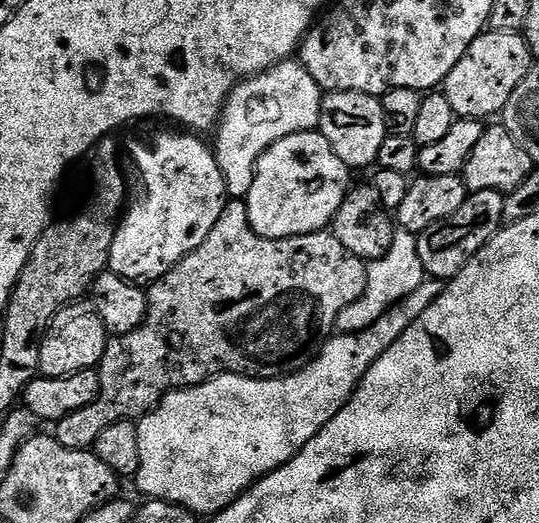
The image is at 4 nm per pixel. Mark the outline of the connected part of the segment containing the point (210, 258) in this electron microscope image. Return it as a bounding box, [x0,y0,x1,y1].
[52,198,367,452]

